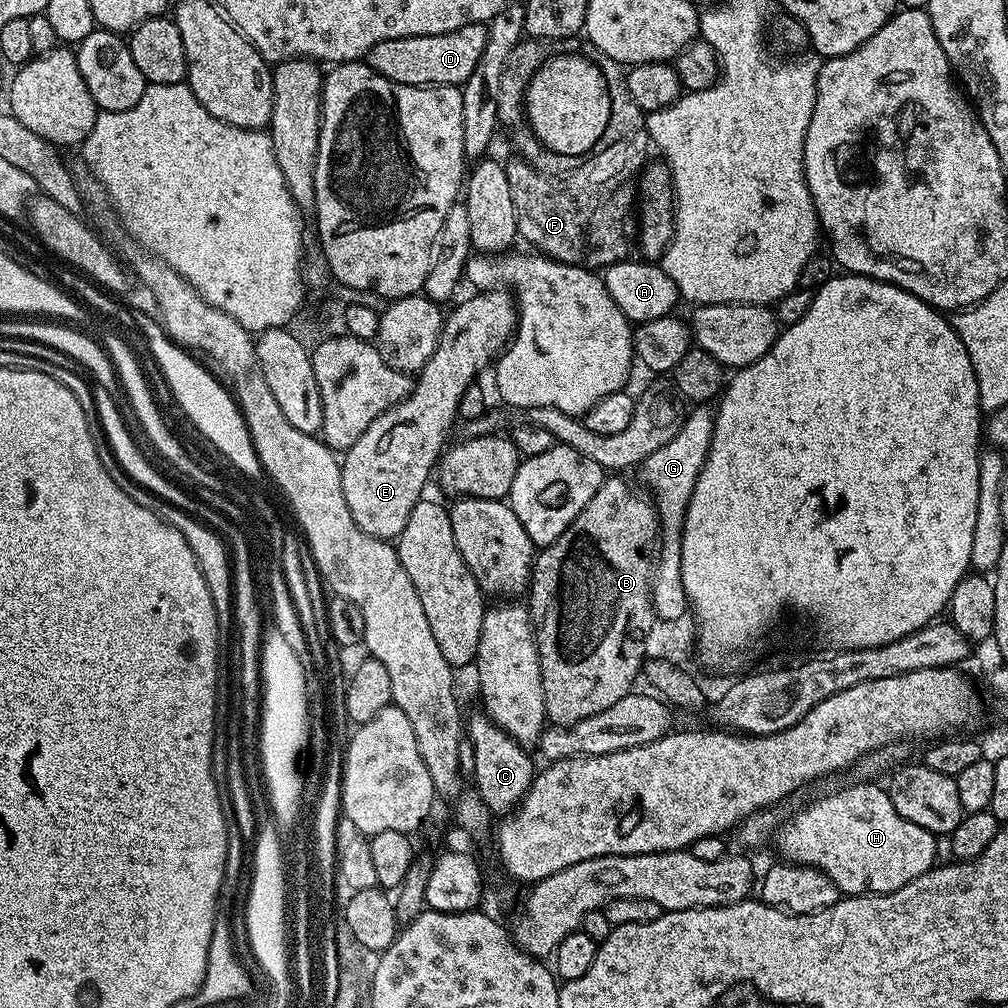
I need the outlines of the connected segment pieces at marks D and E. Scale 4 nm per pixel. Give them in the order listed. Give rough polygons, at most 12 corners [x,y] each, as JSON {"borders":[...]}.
{"borders":[[[488,29],[390,38],[368,51],[399,84],[462,86]],[[518,305],[447,313],[402,403],[343,453],[342,494],[376,540],[402,534]]]}

